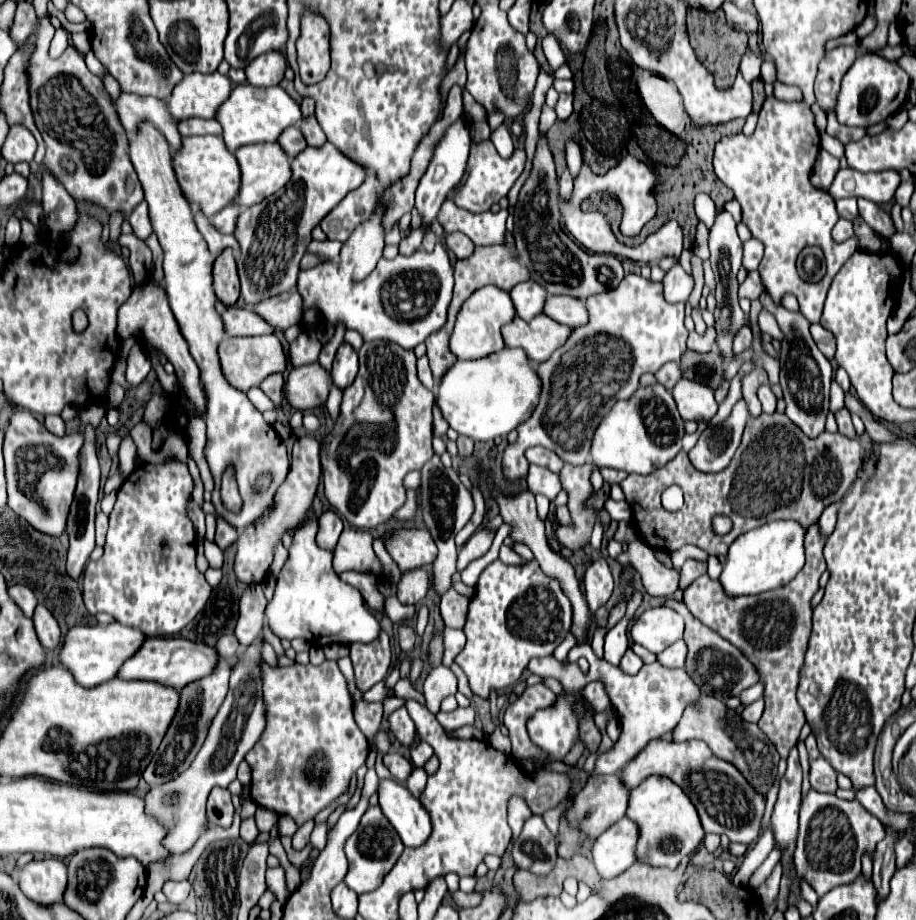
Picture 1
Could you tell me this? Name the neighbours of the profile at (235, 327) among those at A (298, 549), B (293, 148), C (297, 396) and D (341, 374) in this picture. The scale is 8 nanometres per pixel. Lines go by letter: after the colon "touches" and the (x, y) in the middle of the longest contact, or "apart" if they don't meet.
A: apart
B: apart
C: apart
D: apart

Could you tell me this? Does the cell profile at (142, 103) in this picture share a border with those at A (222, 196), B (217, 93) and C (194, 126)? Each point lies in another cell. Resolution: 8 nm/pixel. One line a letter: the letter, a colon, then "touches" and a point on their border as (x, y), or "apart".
A: touches (180, 147)
B: touches (171, 114)
C: touches (179, 130)

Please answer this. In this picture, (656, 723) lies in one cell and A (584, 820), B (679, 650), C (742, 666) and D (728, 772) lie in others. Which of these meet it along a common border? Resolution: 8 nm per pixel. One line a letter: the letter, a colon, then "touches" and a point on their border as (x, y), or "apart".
A: touches (604, 774)
B: touches (669, 667)
C: touches (692, 679)
D: touches (639, 752)

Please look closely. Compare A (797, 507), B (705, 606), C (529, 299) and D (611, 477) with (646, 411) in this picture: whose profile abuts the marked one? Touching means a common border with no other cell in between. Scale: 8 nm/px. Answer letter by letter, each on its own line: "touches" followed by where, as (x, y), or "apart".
A: touches (656, 469)
B: apart
C: apart
D: touches (614, 469)

